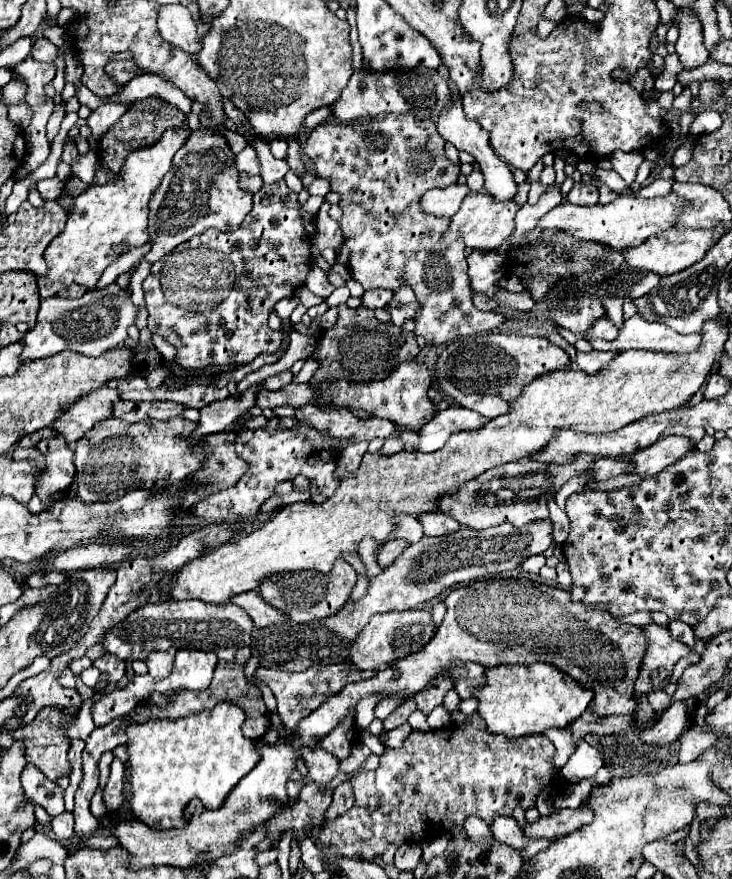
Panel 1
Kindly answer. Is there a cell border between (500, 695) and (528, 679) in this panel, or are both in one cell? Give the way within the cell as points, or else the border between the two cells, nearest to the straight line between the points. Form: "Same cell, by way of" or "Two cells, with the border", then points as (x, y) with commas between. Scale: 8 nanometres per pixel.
Same cell, by way of (514, 689)

